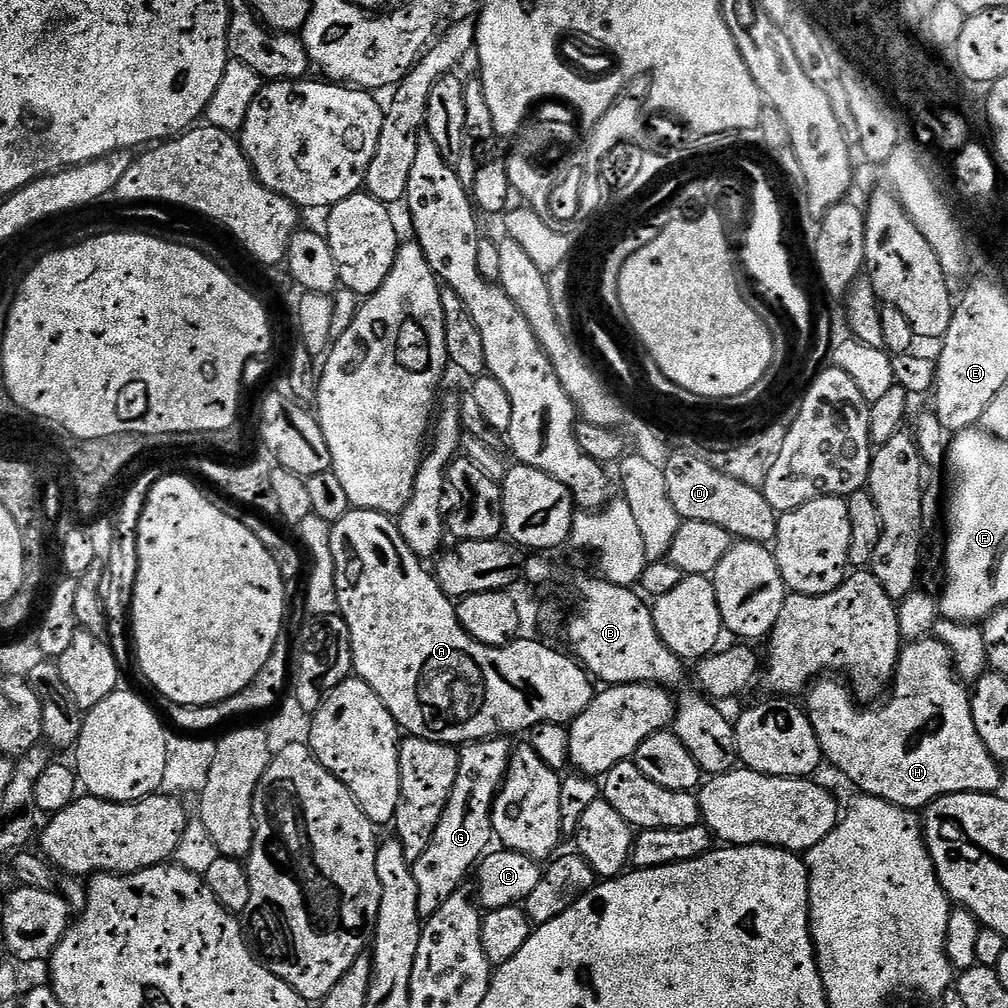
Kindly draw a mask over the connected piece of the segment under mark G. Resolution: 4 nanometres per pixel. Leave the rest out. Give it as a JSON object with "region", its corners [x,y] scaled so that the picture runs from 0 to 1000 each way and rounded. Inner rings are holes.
{"region":[[[500,732],[486,734],[469,734],[455,743],[456,755],[454,756],[454,772],[450,772],[450,784],[442,796],[442,804],[435,815],[435,823],[431,823],[431,831],[427,831],[427,839],[423,839],[423,847],[419,851],[409,854],[411,876],[415,879],[415,907],[424,911],[433,906],[435,899],[442,895],[451,885],[461,880],[460,872],[465,872],[466,866],[475,858],[478,850],[485,844],[489,836],[488,823],[488,797],[496,787],[500,778],[500,770],[504,767],[504,757],[508,751],[509,739]]]}

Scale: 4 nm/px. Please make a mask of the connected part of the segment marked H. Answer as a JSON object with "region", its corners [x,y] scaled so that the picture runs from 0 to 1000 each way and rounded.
{"region":[[[918,633],[909,635],[905,638],[898,638],[893,644],[893,656],[889,658],[889,669],[887,672],[887,684],[889,688],[885,690],[882,698],[874,697],[872,700],[851,700],[851,695],[843,686],[840,678],[832,679],[829,673],[813,673],[809,676],[801,684],[802,698],[800,697],[800,705],[804,716],[808,720],[808,728],[812,728],[812,736],[813,744],[818,755],[821,754],[842,774],[845,778],[853,781],[854,787],[870,790],[884,798],[890,798],[896,802],[906,804],[916,804],[922,798],[926,798],[933,790],[941,790],[942,788],[950,788],[951,786],[982,786],[987,787],[988,782],[992,778],[993,759],[987,752],[980,747],[978,740],[974,740],[974,732],[970,732],[970,724],[966,724],[966,712],[964,711],[964,692],[961,684],[958,682],[957,676],[948,670],[947,663],[944,662],[944,650],[942,645],[935,636],[928,633]]]}

